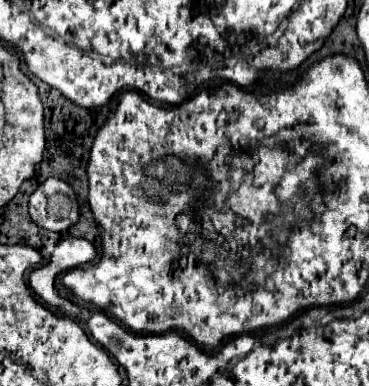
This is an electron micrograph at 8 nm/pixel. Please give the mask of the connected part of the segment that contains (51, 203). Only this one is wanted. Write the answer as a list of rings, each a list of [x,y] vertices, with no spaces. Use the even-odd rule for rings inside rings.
[[[48,178],[30,196],[30,218],[44,230],[66,232],[78,222],[78,214],[74,190],[60,178]]]

